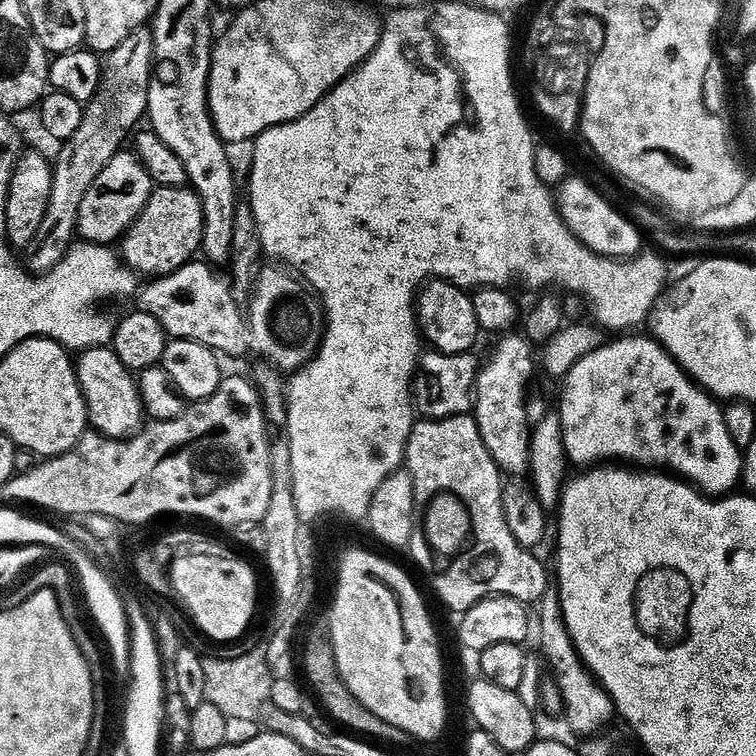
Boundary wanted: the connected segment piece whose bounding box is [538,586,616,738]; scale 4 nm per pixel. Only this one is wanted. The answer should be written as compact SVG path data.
M550 586L538 605L538 614L542 618L542 642L539 651L544 652L543 659L549 664L552 678L559 686L563 696L562 710L566 712L566 722L569 728L579 738L592 738L603 733L605 728L615 719L616 711L609 694L591 672L585 667L573 645L573 640L566 630L564 615L561 612L560 591Z

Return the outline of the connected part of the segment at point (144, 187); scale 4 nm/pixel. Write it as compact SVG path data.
M121 150L108 163L106 170L102 170L98 178L94 178L94 186L90 186L90 190L86 190L86 198L82 198L78 223L79 239L90 244L115 245L115 240L117 243L138 218L138 214L142 214L153 191L150 174L135 151Z

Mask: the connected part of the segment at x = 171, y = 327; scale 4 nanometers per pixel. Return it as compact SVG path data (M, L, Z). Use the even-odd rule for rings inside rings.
M207 262L187 264L168 276L145 283L148 285L145 288L143 285L134 297L135 307L150 314L150 318L158 318L158 322L162 322L165 334L173 340L193 340L225 357L244 356L249 352L281 374L295 374L305 368L320 349L320 341L324 339L326 313L324 305L291 271L276 268L265 267L256 277L256 287L250 296L252 301L248 304L248 316L244 316L243 310L240 309L240 304L236 301L237 293L231 283L225 277L223 280L216 273L219 271Z

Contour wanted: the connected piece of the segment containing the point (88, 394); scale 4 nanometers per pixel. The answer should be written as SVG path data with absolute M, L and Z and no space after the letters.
M111 347L81 351L75 365L76 377L88 407L88 423L95 431L101 436L109 436L112 440L127 440L145 427L146 413L140 400L137 377Z

